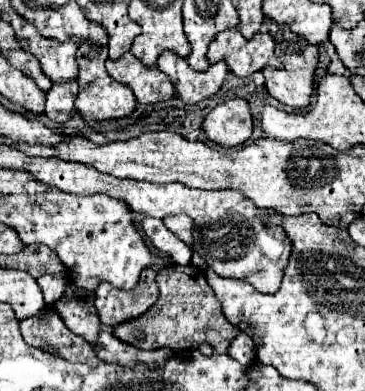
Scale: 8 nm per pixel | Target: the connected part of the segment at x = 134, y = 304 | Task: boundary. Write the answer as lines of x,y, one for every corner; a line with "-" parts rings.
150,267
142,271
138,287
131,291
102,283
102,287
98,287
96,291
98,317
104,327
118,327
124,321
140,317
158,299
158,295
160,293
156,283
156,271

